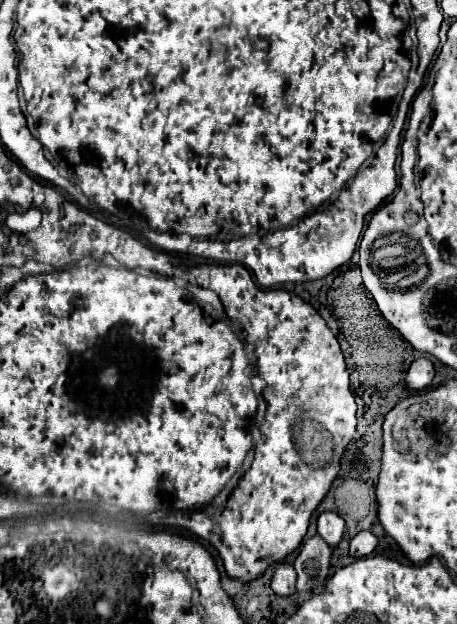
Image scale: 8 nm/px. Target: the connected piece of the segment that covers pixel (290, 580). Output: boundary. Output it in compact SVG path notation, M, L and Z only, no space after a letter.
M282 562L276 566L274 570L274 578L272 578L272 590L278 596L290 596L296 592L296 572L294 566L288 562Z

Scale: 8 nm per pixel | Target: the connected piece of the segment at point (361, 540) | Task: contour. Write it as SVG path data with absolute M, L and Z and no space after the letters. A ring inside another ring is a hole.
M368 530L358 532L350 542L350 556L354 556L354 558L368 556L374 552L376 546L378 546L378 538L372 532L368 532Z

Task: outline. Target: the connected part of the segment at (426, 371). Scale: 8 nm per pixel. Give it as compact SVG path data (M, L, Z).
M418 358L412 362L410 370L406 372L406 388L408 390L414 390L414 392L420 392L420 390L426 390L434 380L434 366L430 360L426 358Z

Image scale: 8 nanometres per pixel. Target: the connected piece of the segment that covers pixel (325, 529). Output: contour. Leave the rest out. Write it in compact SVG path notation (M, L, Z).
M322 512L318 516L318 534L334 548L338 546L344 532L344 520L336 512Z

